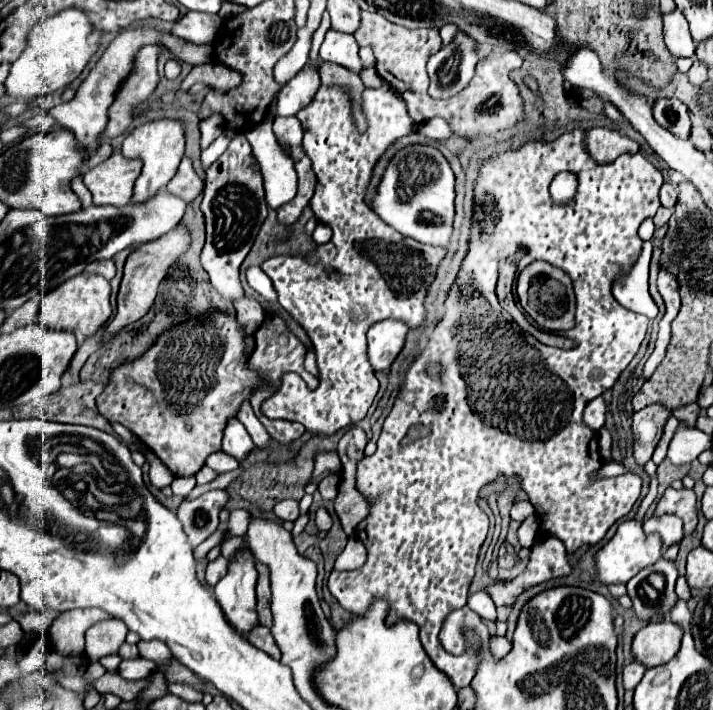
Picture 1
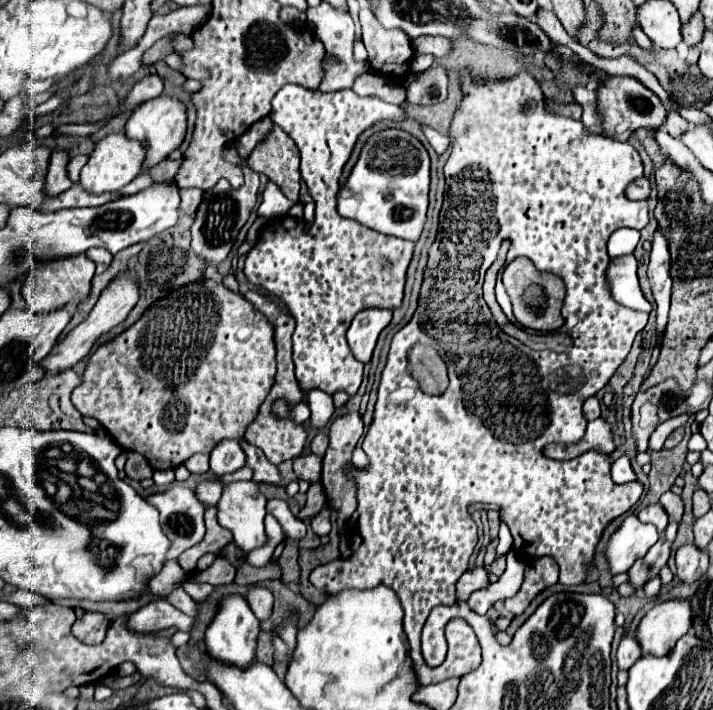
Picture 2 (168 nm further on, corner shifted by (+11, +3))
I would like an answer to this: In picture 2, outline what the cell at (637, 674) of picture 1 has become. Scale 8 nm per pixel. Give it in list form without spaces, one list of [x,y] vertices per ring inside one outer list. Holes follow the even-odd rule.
[[[627,634],[619,648],[617,648],[617,662],[619,662],[619,668],[621,670],[629,670],[637,660],[641,658],[641,648],[637,646],[637,640],[633,634]]]

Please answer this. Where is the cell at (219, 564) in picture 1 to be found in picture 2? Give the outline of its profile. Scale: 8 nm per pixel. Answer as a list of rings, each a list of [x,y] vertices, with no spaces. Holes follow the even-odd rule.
[[[215,558],[215,562],[205,572],[195,572],[191,576],[195,582],[207,582],[213,586],[231,584],[235,580],[235,566],[227,558]]]

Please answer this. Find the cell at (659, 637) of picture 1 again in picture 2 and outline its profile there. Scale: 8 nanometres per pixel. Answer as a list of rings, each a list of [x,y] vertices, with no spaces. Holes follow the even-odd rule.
[[[673,598],[655,604],[641,620],[635,638],[643,654],[665,656],[675,642],[687,634],[693,622],[691,602],[687,598]]]

